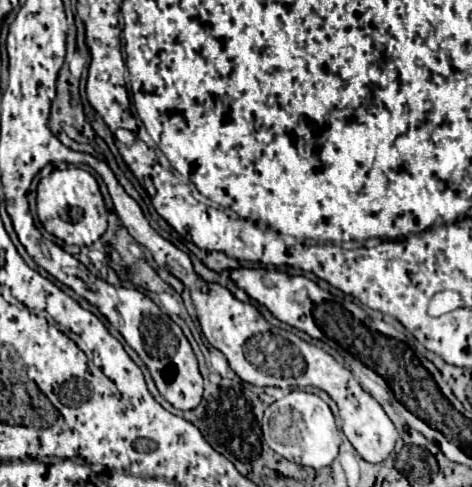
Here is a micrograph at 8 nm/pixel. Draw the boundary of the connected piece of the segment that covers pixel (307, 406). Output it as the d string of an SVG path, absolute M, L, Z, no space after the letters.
M300 390L286 394L266 408L262 418L262 436L266 444L286 460L310 468L328 466L338 456L340 446L340 434L330 406L320 396Z

